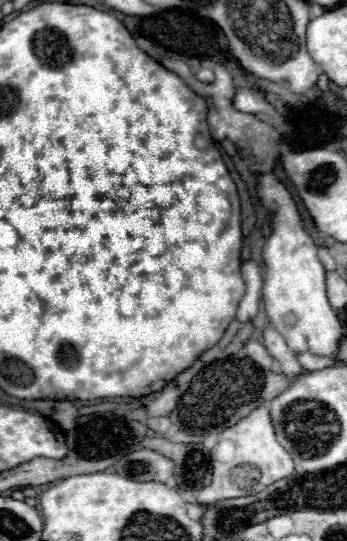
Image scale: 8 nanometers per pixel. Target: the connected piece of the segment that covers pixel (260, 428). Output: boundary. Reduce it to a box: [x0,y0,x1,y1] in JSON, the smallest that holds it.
[198,402,309,504]

